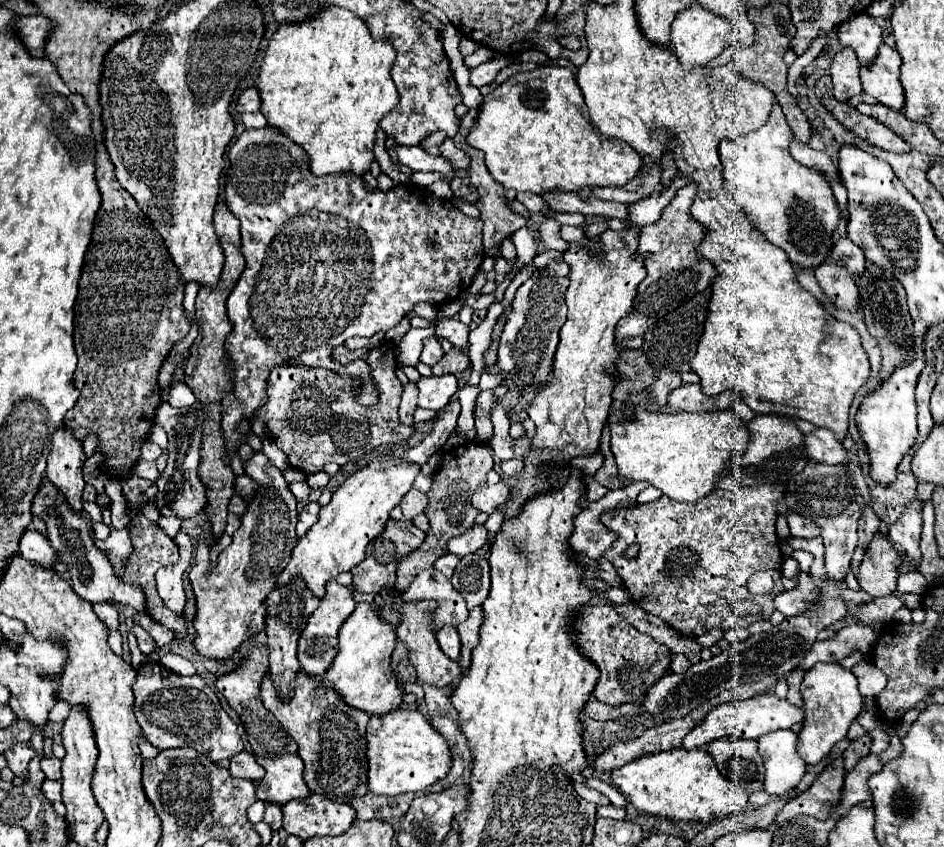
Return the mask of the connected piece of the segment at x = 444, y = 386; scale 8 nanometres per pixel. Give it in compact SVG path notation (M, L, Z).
M455 375L421 377L417 387L419 387L417 405L423 409L433 409L433 411L443 409L451 401L451 397L459 391Z

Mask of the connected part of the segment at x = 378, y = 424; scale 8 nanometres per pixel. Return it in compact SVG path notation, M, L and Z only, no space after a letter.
M385 341L379 347L370 350L355 350L342 357L343 360L363 358L371 368L379 389L379 403L373 407L359 405L355 397L355 381L347 375L337 375L329 369L319 367L279 367L271 371L267 383L267 403L255 417L261 417L267 423L267 429L275 445L287 455L289 463L303 473L317 473L325 463L333 461L345 465L359 457L369 455L385 445L399 445L407 441L415 427L403 425L397 413L401 401L401 381L395 375L397 355L395 343Z

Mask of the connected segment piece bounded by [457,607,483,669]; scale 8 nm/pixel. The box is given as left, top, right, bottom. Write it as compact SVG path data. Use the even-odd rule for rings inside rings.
M475 607L469 611L469 619L463 621L457 631L461 637L461 665L465 669L469 669L471 665L471 651L477 647L479 643L479 627L483 621L483 609Z

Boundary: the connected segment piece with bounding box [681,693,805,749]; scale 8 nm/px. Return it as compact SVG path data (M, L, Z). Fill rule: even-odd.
M759 693L751 699L731 701L715 707L709 715L687 733L683 739L683 749L703 749L709 741L719 737L743 737L743 739L757 739L763 733L771 733L775 729L789 729L795 723L801 723L805 717L801 707L791 705L787 699L779 699L775 693Z

